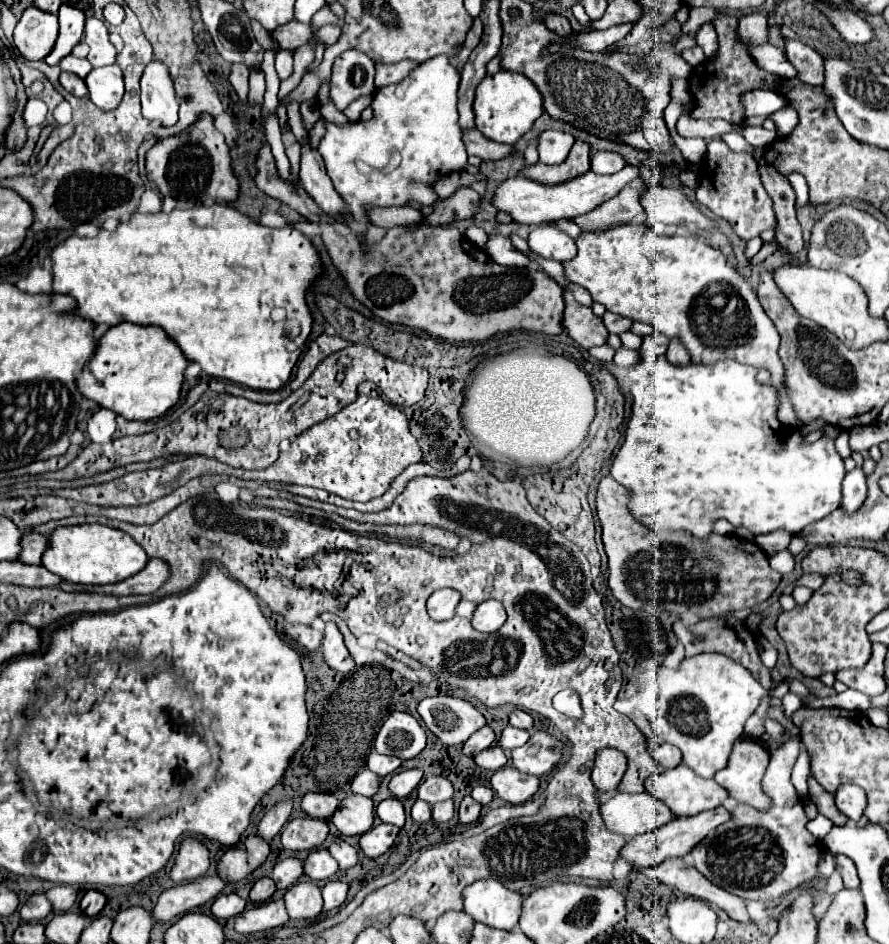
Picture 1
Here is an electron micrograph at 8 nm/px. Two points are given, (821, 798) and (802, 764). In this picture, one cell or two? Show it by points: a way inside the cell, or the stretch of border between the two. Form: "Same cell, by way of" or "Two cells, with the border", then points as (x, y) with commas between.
Two cells, with the border (811, 801), (809, 795), (808, 780), (810, 780), (810, 778), (813, 777)

